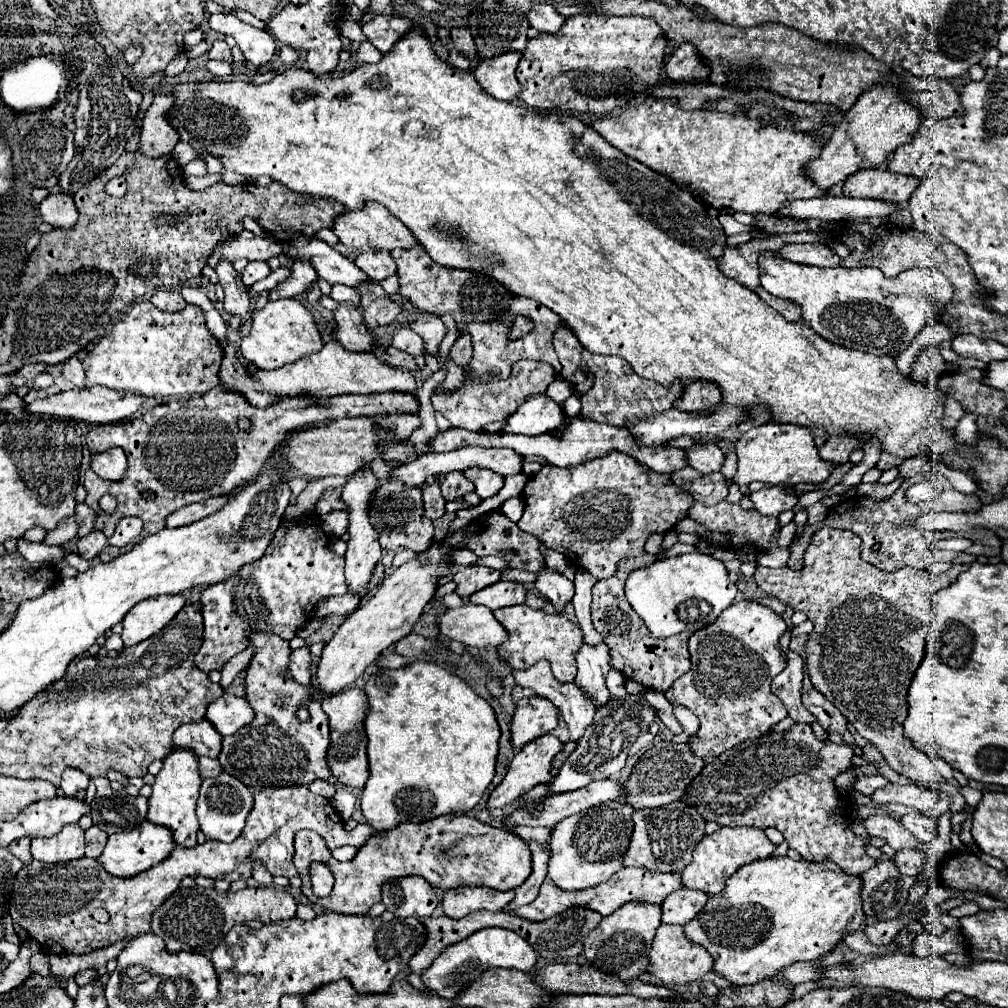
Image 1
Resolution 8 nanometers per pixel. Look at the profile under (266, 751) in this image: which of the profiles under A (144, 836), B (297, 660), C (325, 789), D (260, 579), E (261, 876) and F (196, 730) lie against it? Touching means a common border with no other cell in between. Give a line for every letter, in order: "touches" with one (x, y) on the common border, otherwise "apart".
A: apart
B: touches (292, 675)
C: touches (315, 780)
D: touches (267, 633)
E: apart
F: touches (221, 747)

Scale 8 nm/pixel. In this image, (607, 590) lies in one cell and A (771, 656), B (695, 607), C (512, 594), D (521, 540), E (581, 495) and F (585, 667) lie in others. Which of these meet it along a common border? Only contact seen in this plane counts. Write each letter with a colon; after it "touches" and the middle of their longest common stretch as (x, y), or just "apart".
A: touches (688, 669)
B: touches (637, 612)
C: apart
D: apart
E: touches (617, 565)
F: touches (608, 653)

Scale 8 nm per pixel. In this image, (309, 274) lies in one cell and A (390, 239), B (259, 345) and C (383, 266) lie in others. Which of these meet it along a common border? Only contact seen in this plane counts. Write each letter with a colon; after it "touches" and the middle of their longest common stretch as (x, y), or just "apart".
A: apart
B: touches (283, 298)
C: apart

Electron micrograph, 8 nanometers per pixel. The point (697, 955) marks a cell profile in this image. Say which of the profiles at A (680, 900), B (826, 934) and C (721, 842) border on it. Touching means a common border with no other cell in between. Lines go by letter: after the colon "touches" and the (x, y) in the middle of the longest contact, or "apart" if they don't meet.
A: touches (672, 924)
B: touches (700, 946)
C: apart

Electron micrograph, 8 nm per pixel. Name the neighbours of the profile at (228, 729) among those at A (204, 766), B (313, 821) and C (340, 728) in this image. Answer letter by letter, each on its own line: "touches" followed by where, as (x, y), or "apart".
A: apart
B: apart
C: apart

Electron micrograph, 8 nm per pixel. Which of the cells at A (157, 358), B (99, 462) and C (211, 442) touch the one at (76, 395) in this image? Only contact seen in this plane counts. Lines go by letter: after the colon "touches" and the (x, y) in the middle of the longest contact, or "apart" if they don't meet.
A: touches (117, 388)
B: apart
C: touches (117, 423)

